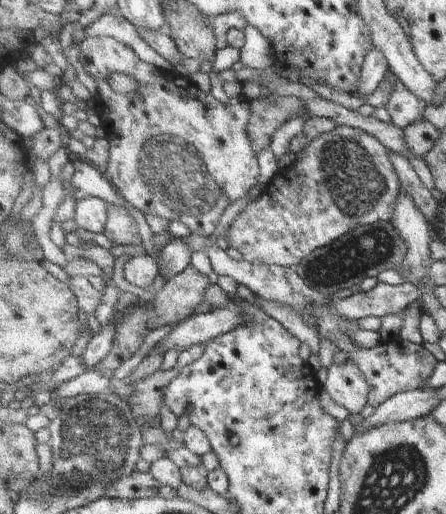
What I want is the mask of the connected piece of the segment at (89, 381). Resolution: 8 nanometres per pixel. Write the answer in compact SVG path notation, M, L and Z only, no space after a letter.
M90 370L80 375L78 378L73 378L60 386L56 386L52 395L65 398L66 400L76 398L83 394L100 395L112 394L110 389L110 378L103 377L95 370Z

